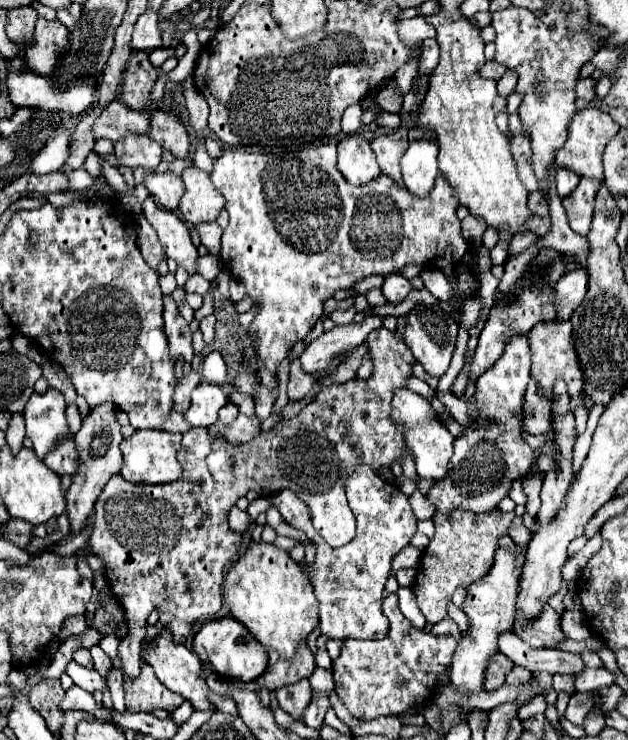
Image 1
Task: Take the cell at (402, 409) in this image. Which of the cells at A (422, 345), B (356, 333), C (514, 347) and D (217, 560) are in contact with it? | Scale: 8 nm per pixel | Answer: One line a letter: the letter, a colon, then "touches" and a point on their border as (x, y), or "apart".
A: apart
B: apart
C: touches (448, 462)
D: touches (394, 422)

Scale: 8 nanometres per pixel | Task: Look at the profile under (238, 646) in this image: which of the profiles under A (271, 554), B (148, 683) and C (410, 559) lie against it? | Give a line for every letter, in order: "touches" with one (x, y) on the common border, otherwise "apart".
A: touches (248, 632)
B: apart
C: apart

